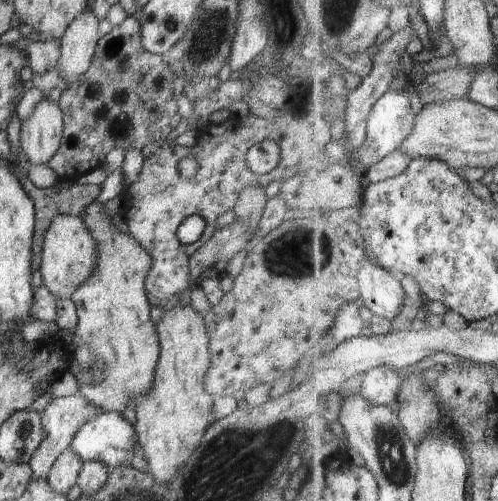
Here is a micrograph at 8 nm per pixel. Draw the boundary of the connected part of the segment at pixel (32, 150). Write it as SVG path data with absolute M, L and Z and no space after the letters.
M46 97L30 116L21 121L20 147L31 163L47 163L57 153L63 135L63 120L58 102Z

